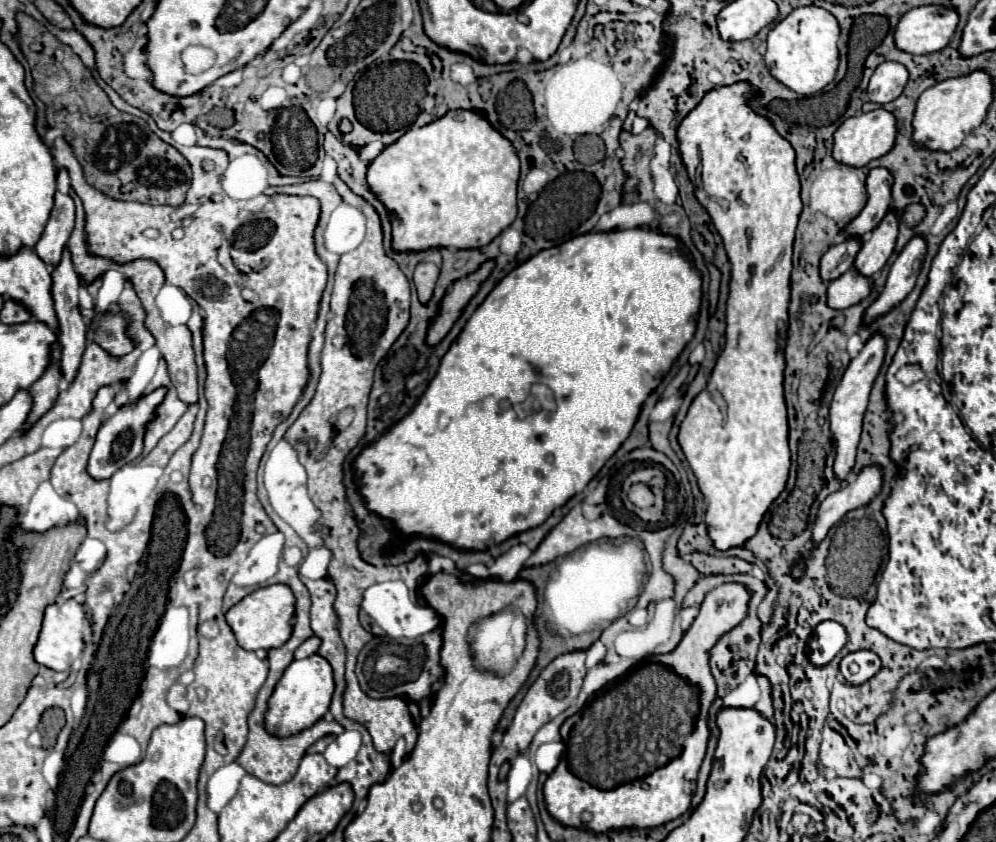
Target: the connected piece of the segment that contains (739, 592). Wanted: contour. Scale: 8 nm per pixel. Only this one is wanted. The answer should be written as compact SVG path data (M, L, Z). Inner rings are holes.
M722 584L714 590L710 590L700 606L698 616L694 618L692 626L684 632L682 642L676 646L676 650L668 652L668 654L660 654L660 656L652 656L652 660L658 660L658 664L666 664L666 668L674 668L674 672L678 672L678 676L688 678L690 684L694 684L700 690L700 714L694 722L698 724L706 724L708 720L708 708L714 702L714 694L716 694L716 682L710 674L710 666L708 666L708 650L718 642L718 638L722 634L726 634L728 630L732 630L734 626L738 626L742 622L742 618L746 616L746 608L748 608L748 590L742 584Z

